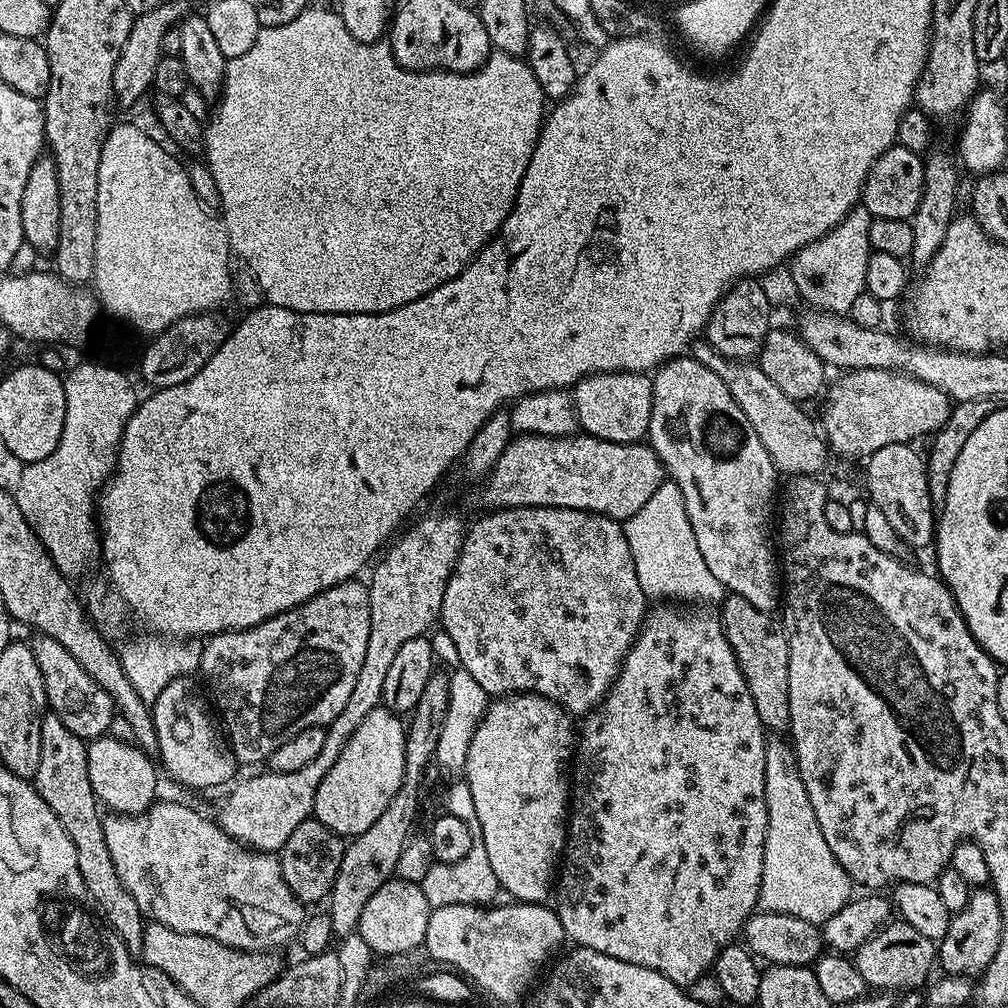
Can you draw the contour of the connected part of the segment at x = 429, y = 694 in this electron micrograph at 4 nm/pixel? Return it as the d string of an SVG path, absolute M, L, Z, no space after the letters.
M444 670L433 671L430 682L426 682L426 690L422 690L422 698L418 698L418 706L410 713L407 721L406 766L398 794L394 794L390 806L386 806L370 830L347 841L342 866L338 866L338 878L334 878L334 886L326 897L326 911L337 937L350 936L357 931L363 907L376 890L396 876L398 860L402 858L403 848L413 835L412 819L420 806L420 786L428 772L428 763L431 765L435 761L438 734L442 734L442 722L446 722L446 706L450 706L449 673L440 671Z

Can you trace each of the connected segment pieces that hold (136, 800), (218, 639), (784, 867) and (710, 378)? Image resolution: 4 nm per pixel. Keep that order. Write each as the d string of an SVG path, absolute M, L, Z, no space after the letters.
M105 734L96 740L87 741L87 750L86 761L89 766L90 786L97 801L105 809L108 807L109 813L137 816L147 810L157 799L157 765L153 757L137 748L135 743L128 743Z
M356 578L347 580L330 590L319 592L317 596L302 602L298 606L294 606L290 610L286 610L282 614L278 614L274 618L270 618L266 622L262 622L258 626L243 628L237 632L220 632L216 636L207 637L203 641L200 649L198 672L200 676L204 675L204 680L208 683L209 689L207 688L207 691L210 693L211 703L218 713L218 720L222 725L222 731L227 739L228 747L231 748L241 765L260 764L263 760L264 763L271 761L274 750L278 750L278 746L290 742L290 738L294 738L302 730L327 726L334 718L338 718L338 713L342 710L342 706L346 706L346 702L350 699L350 694L354 690L354 681L358 678L358 670L362 670L362 662L366 659L366 641L370 639L368 586L367 583L361 582L359 584L360 582Z
M774 738L768 740L764 779L768 825L764 839L759 907L765 912L790 914L822 926L853 899L854 881L838 858L834 858L830 846L826 846L822 826L818 826L814 806L810 806L810 794L806 794L806 786L802 786L800 772L796 769L793 749L785 744Z
M681 354L661 364L655 369L652 381L652 413L650 414L650 426L648 427L647 443L658 454L658 458L664 463L665 473L682 490L682 498L686 502L686 514L690 518L690 526L694 530L694 538L698 538L698 550L702 550L702 559L706 561L706 566L710 566L710 574L722 582L722 586L731 595L746 598L746 602L751 602L753 606L758 606L758 610L763 612L775 613L778 608L778 592L776 596L776 580L778 584L778 556L774 551L774 544L768 541L768 523L774 520L774 505L778 500L778 484L776 488L776 479L778 473L770 454L766 454L766 446L762 446L762 438L754 434L754 426L750 426L746 414L742 414L742 406L730 398L730 390L726 390L726 382L718 378L714 370L702 366L691 354Z

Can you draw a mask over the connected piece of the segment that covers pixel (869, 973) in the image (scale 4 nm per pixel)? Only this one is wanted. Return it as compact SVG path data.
M896 918L885 924L863 946L856 949L854 963L858 974L862 974L862 978L868 983L869 989L920 990L929 983L933 975L932 967L934 969L937 967L938 944L937 941L926 938L926 934L914 930L914 926L910 926L905 920Z

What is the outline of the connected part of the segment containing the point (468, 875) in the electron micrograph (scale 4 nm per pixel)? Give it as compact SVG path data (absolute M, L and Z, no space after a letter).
M463 778L457 780L457 784L452 784L448 788L448 797L445 798L444 806L442 806L443 811L454 814L454 818L462 818L462 822L470 826L470 834L477 839L474 846L470 846L470 854L466 854L466 858L449 864L433 862L426 871L426 876L419 882L419 886L431 909L459 904L488 906L495 901L492 899L495 898L496 892L501 891L498 878L494 878L494 869L490 867L490 857L486 855L486 846L478 839L482 834L482 826L478 826L478 813L474 811L474 798L470 798L470 786Z

